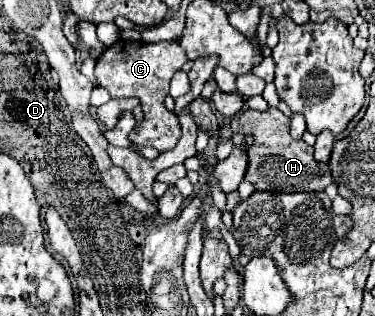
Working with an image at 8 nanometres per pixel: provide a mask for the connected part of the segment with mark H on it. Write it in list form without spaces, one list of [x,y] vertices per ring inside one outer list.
[[[247,109],[235,115],[231,120],[232,132],[241,132],[241,122],[248,122],[244,132],[252,135],[254,141],[248,149],[248,175],[246,181],[254,183],[258,191],[272,191],[272,193],[300,193],[300,191],[324,191],[330,185],[332,173],[326,163],[316,163],[314,149],[304,141],[296,141],[290,137],[288,127],[290,119],[284,117],[278,109],[266,109],[260,112]]]

